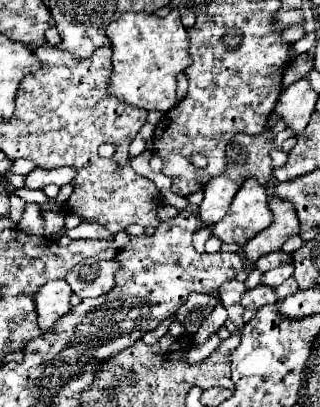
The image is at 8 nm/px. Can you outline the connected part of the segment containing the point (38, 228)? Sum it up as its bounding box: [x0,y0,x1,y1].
[17,203,45,235]

